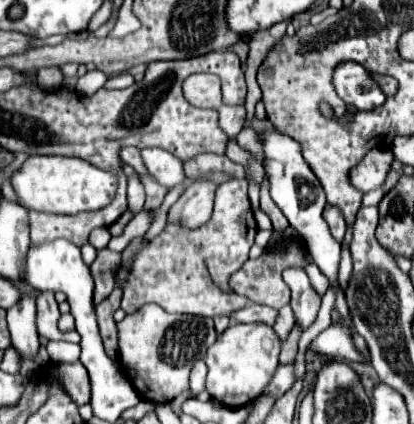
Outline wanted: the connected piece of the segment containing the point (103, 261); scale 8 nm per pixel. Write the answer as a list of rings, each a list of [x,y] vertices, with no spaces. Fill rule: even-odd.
[[[101,249],[97,253],[97,259],[91,265],[91,273],[95,281],[95,293],[93,293],[95,305],[101,303],[113,291],[115,271],[119,267],[119,261],[121,261],[121,255],[111,249]]]

